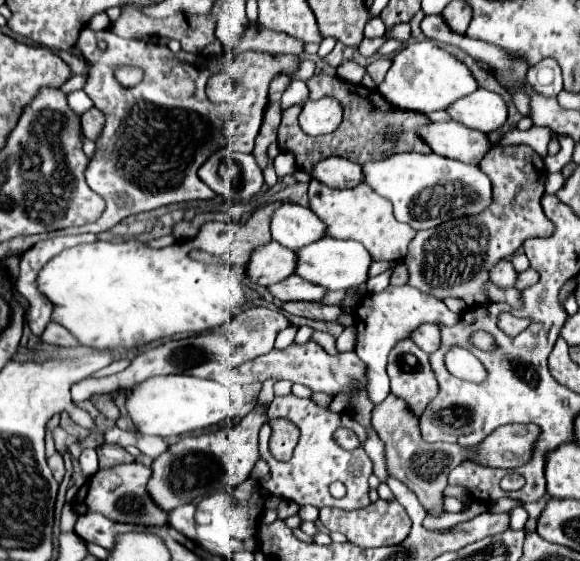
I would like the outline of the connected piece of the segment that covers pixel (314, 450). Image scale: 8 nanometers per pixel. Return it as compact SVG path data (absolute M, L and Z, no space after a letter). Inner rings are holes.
M269 407L269 419L273 417L281 417L281 419L289 419L291 423L295 423L299 427L299 443L293 451L293 457L287 463L277 461L271 451L269 451L269 425L265 423L261 427L259 433L259 451L261 451L261 459L271 463L271 479L261 481L259 487L273 497L281 497L281 499L289 499L295 501L297 505L313 505L317 509L321 507L337 507L343 511L353 511L353 509L361 509L369 505L369 485L367 479L373 473L373 463L367 457L365 449L359 447L355 451L345 451L341 449L335 441L333 441L333 431L337 427L347 427L353 429L357 433L357 437L361 441L367 439L367 429L363 425L359 425L353 417L341 413L335 415L325 407ZM333 481L341 481L347 487L347 495L345 499L333 499L329 495L329 485Z

